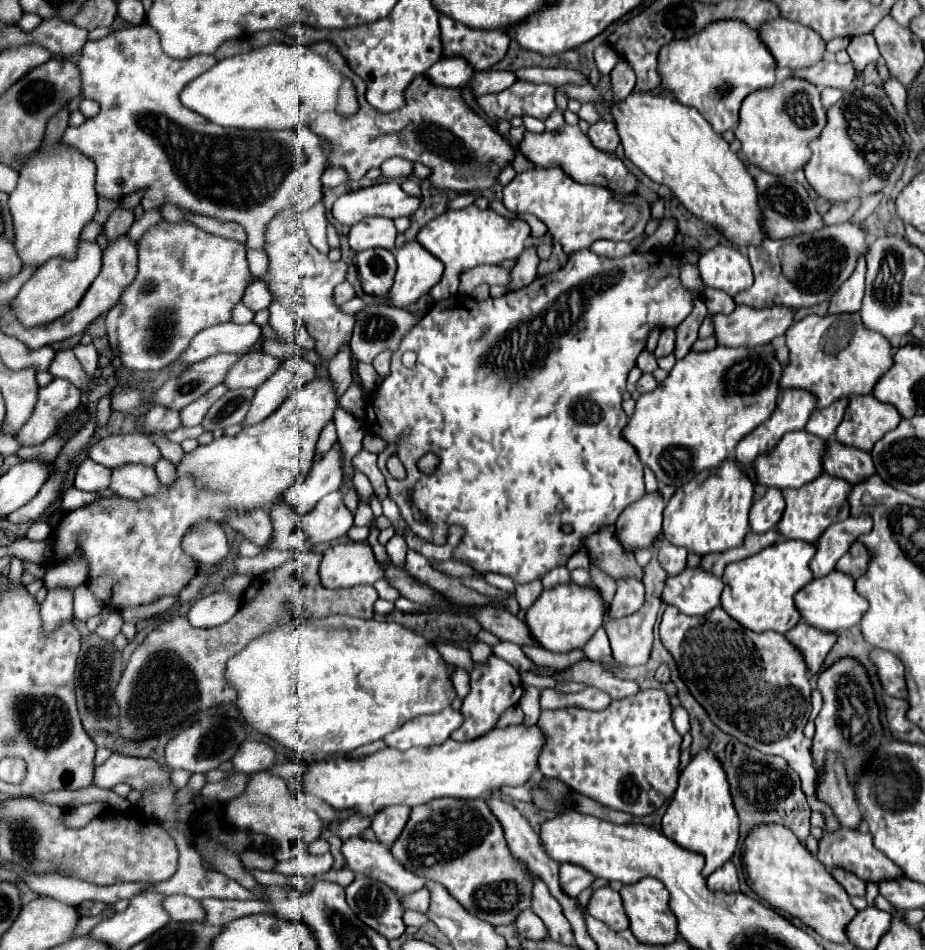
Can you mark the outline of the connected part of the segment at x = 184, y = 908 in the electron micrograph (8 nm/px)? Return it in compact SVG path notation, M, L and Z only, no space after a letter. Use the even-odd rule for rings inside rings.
M166 896L164 908L174 922L200 922L200 918L204 918L200 902L190 896Z

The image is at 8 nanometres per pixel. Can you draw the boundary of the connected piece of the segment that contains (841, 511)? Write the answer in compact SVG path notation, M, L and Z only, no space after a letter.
M820 474L816 480L804 484L802 488L784 488L784 500L786 500L786 510L776 526L776 532L784 538L796 538L814 544L816 538L834 522L846 520L848 518L848 504L846 504L846 494L850 492L850 484L846 480Z

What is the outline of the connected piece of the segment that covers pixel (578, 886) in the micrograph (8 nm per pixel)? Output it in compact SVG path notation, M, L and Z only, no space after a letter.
M564 862L560 866L560 886L568 896L576 898L584 888L590 888L592 882L592 874L588 874L588 870L582 870L582 866L570 866L570 862Z

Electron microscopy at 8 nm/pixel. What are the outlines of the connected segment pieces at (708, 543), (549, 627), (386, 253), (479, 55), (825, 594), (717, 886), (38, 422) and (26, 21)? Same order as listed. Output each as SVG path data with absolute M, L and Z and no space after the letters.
M724 460L718 468L702 470L692 482L674 492L664 510L664 536L670 544L682 546L700 556L742 546L750 530L748 512L752 502L754 484L732 460Z
M576 582L558 584L550 590L542 590L538 600L526 610L526 624L532 636L550 652L568 652L584 648L590 636L602 626L606 614L606 600L598 588L578 586Z
M372 248L358 252L354 256L354 264L358 266L358 280L366 294L388 296L392 278L396 274L396 258L390 250Z
M440 16L440 30L444 56L462 56L474 70L486 70L502 60L510 44L510 36L504 30L472 30L444 16Z
M832 570L832 574L814 578L810 584L806 584L800 592L796 592L794 604L804 622L808 622L810 626L816 626L818 630L828 630L832 634L838 634L842 630L856 626L862 614L868 610L868 602L864 602L864 598L854 590L854 578L838 570Z
M728 860L724 866L720 866L720 870L712 872L708 876L708 886L710 886L710 890L724 890L724 892L740 890L738 872L736 872L736 866L732 864L732 860Z
M54 378L48 386L38 390L36 410L32 412L32 418L28 418L28 422L20 428L16 440L22 446L38 446L48 440L56 432L58 422L74 412L76 406L80 406L80 396L82 392L72 386L72 382Z
M24 14L22 20L18 22L18 26L20 26L22 32L32 32L36 26L40 26L40 22L42 22L40 16L36 16L36 14Z

